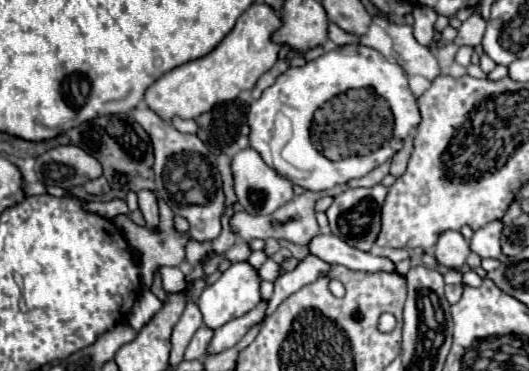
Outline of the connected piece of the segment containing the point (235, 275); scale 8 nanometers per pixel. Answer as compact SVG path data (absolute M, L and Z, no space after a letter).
M234 262L228 270L222 272L222 276L214 282L214 284L208 284L200 298L198 298L198 306L204 314L204 324L212 330L224 326L226 322L230 322L232 318L238 318L242 314L246 314L248 310L252 310L258 302L262 300L260 296L260 276L258 276L258 270L250 264L250 262Z

